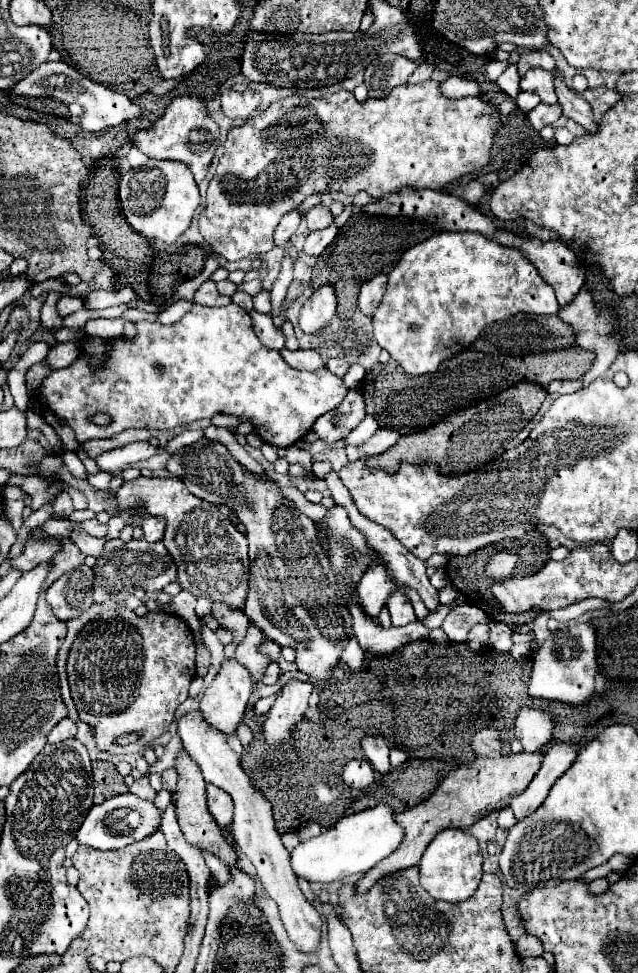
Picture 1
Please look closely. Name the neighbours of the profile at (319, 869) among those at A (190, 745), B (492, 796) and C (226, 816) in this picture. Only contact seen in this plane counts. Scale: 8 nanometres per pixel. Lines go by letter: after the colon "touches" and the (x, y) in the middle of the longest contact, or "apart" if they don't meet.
A: touches (292, 866)
B: touches (397, 845)
C: apart

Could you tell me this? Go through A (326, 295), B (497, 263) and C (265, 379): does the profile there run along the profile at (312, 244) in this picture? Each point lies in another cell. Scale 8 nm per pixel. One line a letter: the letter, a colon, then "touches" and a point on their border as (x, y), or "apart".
A: apart
B: apart
C: apart

